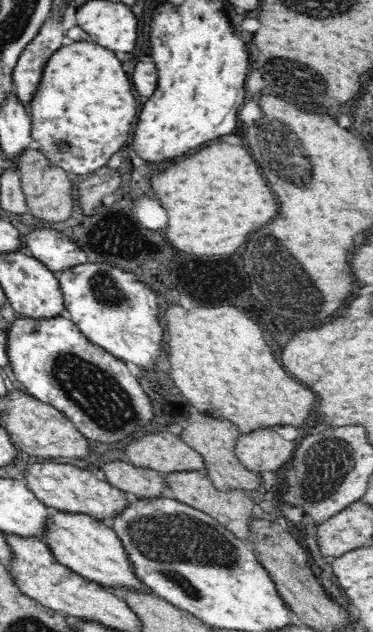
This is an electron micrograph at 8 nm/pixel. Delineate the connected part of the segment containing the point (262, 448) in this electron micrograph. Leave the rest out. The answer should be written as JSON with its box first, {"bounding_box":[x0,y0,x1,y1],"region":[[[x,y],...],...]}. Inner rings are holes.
{"bounding_box":[236,428,296,471],"region":[[[263,428],[241,433],[236,438],[237,460],[249,470],[272,471],[288,469],[296,449],[293,441],[286,440],[277,429]]]}

